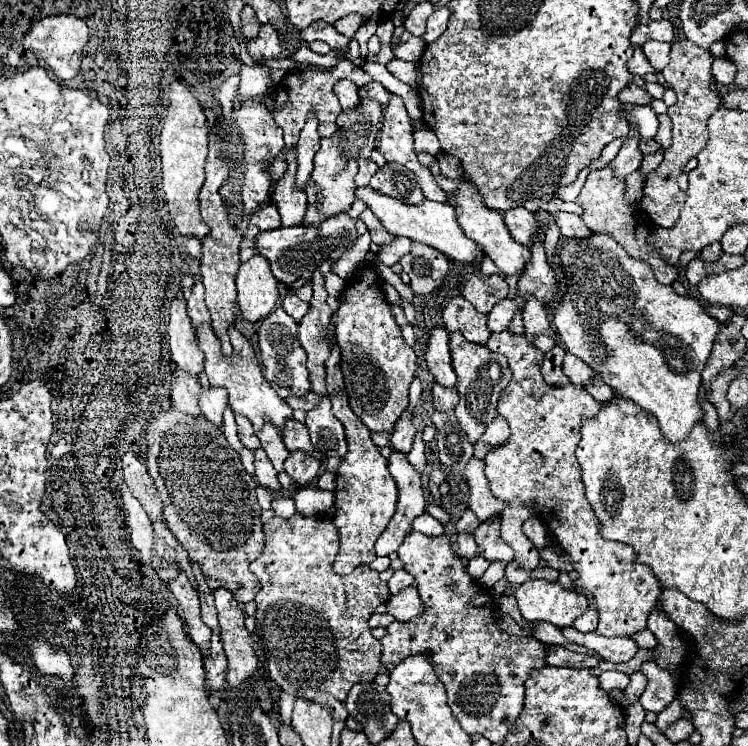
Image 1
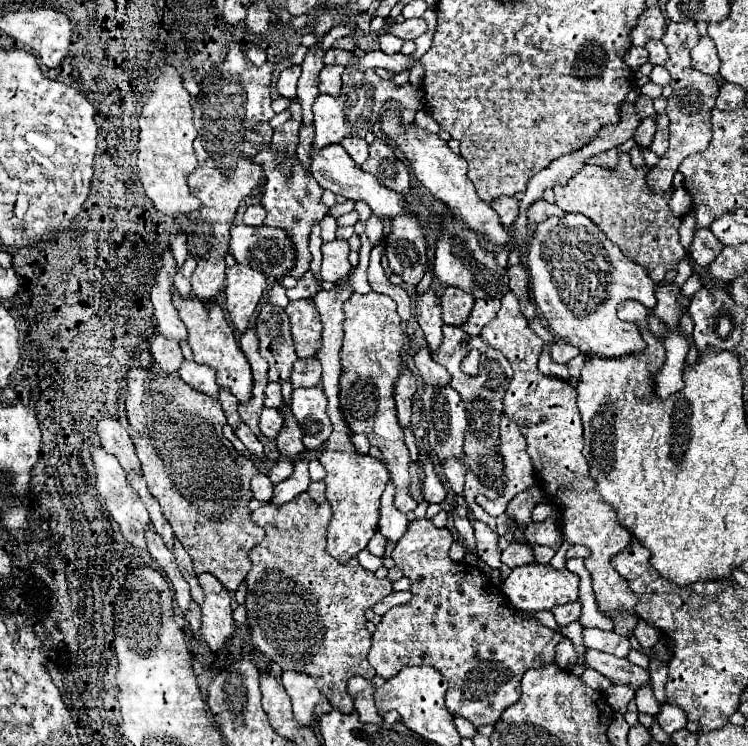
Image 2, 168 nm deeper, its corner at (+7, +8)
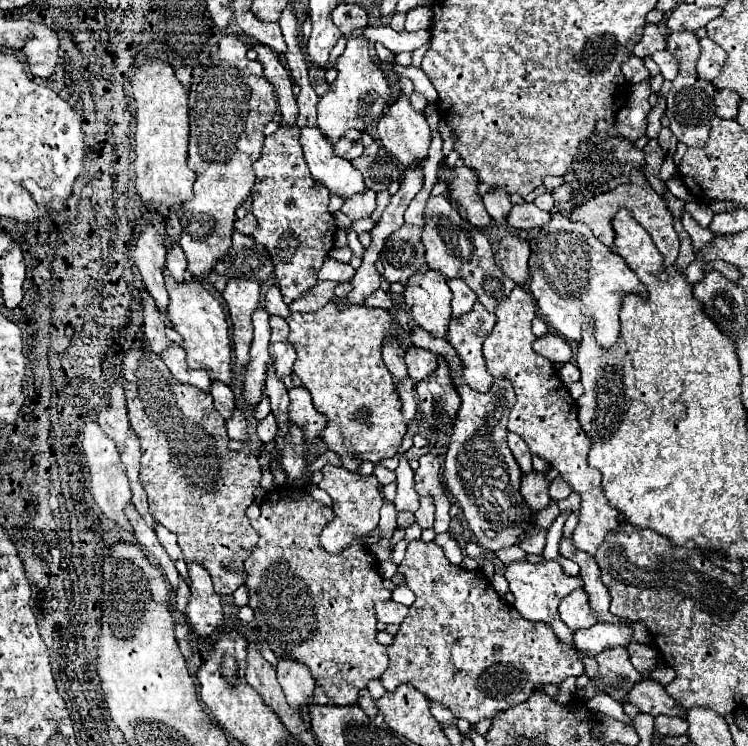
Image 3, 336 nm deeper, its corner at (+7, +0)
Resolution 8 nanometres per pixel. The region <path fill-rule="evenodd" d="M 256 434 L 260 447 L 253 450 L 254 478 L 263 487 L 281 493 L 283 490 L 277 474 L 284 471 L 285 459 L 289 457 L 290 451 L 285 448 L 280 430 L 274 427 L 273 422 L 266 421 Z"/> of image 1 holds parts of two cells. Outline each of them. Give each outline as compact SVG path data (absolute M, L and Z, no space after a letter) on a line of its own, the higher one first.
M266 421L261 430L257 431L256 434L260 440L262 450L269 457L270 463L273 464L277 472L283 472L285 459L289 457L290 451L283 444L280 430L274 427L273 422Z
M261 446L253 450L254 453L254 478L258 484L270 489L273 492L281 493L282 487L277 478L277 470L270 463L266 452L262 450Z

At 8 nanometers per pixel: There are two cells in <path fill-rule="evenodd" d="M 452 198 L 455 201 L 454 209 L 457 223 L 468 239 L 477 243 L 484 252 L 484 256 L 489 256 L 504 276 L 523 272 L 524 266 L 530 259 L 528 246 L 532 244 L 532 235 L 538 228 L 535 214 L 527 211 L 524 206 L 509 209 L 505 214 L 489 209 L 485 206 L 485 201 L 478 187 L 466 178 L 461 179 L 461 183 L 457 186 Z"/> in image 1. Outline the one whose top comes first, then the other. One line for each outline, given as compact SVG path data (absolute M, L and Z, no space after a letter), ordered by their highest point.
M466 178L461 179L461 183L457 186L457 190L453 193L452 198L455 201L454 209L457 223L459 223L459 226L461 226L463 233L465 233L468 239L472 239L477 243L478 247L484 252L484 256L489 256L504 276L523 272L524 266L530 259L528 246L517 243L511 237L507 226L505 226L505 222L503 222L502 214L485 206L485 201L478 187Z
M520 206L509 209L502 216L511 237L521 245L530 246L532 244L532 235L538 228L535 214L529 210L527 211L524 206Z

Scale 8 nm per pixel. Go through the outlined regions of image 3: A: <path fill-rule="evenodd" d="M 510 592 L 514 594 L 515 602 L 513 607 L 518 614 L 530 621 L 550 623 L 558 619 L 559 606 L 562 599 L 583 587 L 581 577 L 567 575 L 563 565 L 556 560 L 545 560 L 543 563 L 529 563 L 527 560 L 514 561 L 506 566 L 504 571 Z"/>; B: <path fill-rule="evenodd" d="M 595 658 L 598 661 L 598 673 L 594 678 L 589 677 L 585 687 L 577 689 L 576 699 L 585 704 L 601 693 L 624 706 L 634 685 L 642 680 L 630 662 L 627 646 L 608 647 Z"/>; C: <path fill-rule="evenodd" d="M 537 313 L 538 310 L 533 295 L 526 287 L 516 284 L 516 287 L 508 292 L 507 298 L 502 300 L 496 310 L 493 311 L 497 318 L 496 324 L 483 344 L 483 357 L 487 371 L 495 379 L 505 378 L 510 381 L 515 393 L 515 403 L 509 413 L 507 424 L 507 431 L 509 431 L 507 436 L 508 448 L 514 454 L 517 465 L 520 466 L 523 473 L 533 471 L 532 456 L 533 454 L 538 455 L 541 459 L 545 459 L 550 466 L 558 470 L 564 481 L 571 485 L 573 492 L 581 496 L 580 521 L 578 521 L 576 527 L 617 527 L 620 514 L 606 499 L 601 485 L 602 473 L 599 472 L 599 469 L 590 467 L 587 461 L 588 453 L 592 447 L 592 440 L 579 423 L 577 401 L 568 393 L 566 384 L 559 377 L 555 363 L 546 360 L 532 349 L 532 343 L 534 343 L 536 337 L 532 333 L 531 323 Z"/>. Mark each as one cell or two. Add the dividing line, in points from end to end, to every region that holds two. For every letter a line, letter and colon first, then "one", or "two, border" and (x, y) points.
A: one
B: one
C: two, border (509, 432), (517, 434), (532, 454)

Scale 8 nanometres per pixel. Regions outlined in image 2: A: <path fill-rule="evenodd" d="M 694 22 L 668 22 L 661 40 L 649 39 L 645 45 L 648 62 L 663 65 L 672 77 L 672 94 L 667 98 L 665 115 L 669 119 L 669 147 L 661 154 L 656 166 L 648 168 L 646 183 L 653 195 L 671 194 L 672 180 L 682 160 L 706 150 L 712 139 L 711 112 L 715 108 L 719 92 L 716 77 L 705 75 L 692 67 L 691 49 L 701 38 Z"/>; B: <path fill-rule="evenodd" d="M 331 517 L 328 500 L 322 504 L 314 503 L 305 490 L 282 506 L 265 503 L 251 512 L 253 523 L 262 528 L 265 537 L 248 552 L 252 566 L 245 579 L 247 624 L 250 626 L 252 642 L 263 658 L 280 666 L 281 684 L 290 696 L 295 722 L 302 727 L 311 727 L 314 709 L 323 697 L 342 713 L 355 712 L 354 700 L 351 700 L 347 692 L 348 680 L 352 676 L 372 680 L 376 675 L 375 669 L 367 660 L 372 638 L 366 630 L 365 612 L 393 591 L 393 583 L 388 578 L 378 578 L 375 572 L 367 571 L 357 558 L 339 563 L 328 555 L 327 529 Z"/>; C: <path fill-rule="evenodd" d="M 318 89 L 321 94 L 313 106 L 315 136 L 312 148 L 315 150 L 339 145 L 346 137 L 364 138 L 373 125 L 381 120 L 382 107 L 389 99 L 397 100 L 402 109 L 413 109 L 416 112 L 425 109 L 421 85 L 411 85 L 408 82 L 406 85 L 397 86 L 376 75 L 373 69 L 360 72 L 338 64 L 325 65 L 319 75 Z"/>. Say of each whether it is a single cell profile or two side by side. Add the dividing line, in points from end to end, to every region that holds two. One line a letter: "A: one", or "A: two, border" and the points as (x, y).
A: two, border (661, 40), (668, 55), (664, 65)
B: two, border (282, 672), (284, 670), (294, 670), (308, 674), (314, 680), (319, 692), (323, 696)
C: two, border (345, 68), (341, 74), (342, 83), (337, 95), (321, 94)

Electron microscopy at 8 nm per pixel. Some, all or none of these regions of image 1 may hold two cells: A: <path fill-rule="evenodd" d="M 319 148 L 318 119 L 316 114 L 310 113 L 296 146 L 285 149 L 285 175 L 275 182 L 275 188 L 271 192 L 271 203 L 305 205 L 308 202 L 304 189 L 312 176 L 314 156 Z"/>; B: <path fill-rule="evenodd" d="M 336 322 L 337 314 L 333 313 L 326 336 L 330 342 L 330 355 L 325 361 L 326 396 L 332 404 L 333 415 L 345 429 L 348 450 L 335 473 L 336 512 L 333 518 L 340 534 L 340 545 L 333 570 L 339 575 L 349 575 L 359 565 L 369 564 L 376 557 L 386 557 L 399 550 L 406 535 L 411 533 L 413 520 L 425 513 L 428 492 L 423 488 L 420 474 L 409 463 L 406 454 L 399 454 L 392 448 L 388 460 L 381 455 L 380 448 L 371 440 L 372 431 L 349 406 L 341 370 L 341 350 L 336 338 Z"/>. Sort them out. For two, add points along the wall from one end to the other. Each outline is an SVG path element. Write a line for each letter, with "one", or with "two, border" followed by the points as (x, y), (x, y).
A: two, border (296, 146), (297, 169), (295, 182), (296, 186), (303, 190)
B: two, border (388, 460), (387, 467), (397, 488), (397, 500), (390, 520), (373, 545), (378, 556)

